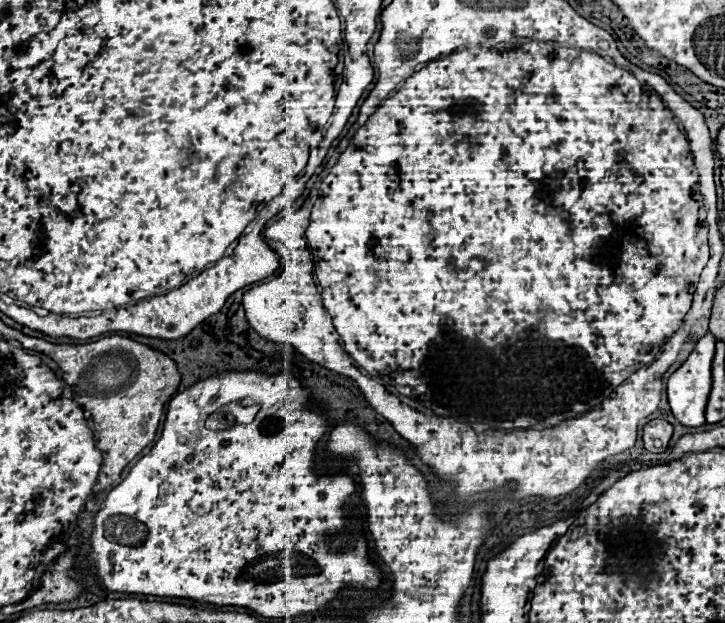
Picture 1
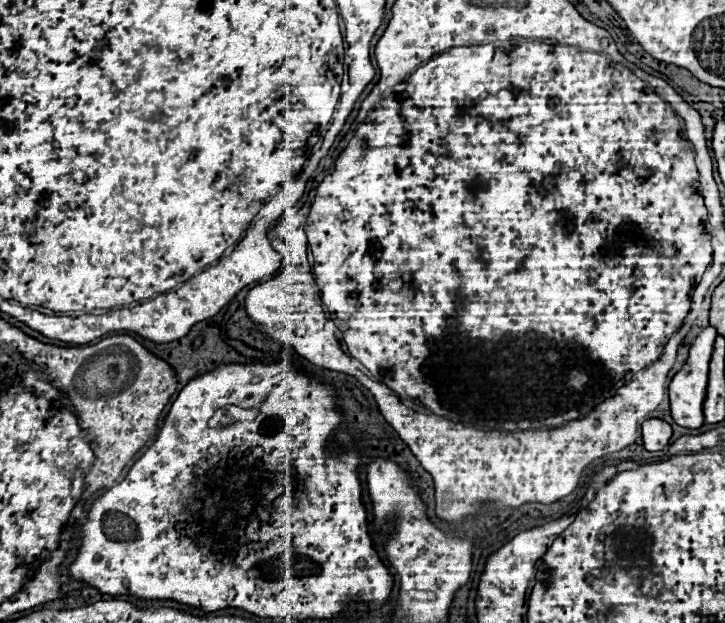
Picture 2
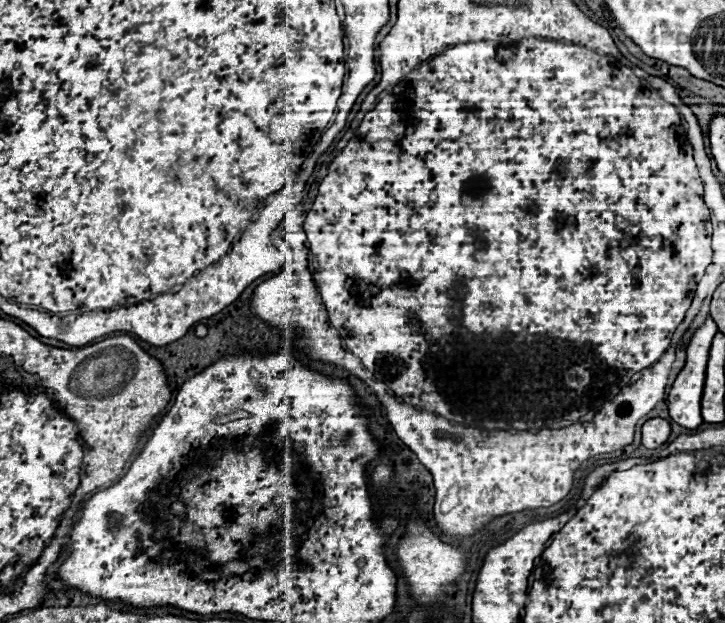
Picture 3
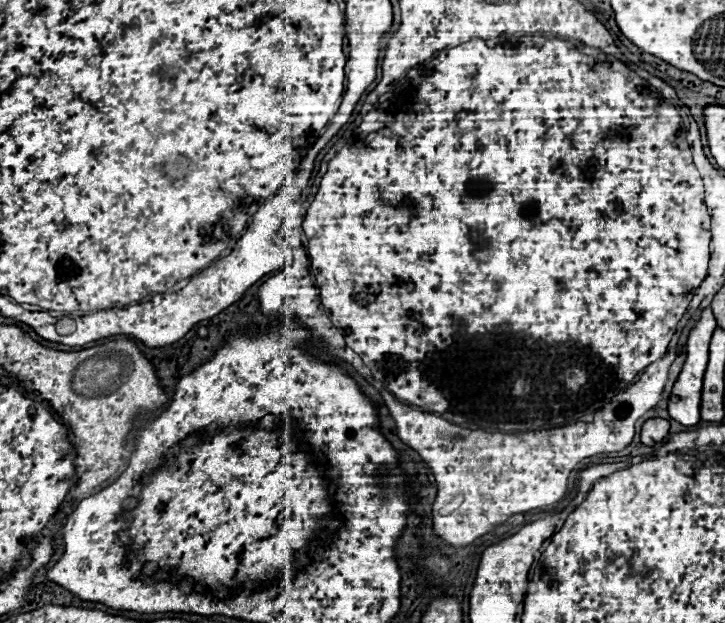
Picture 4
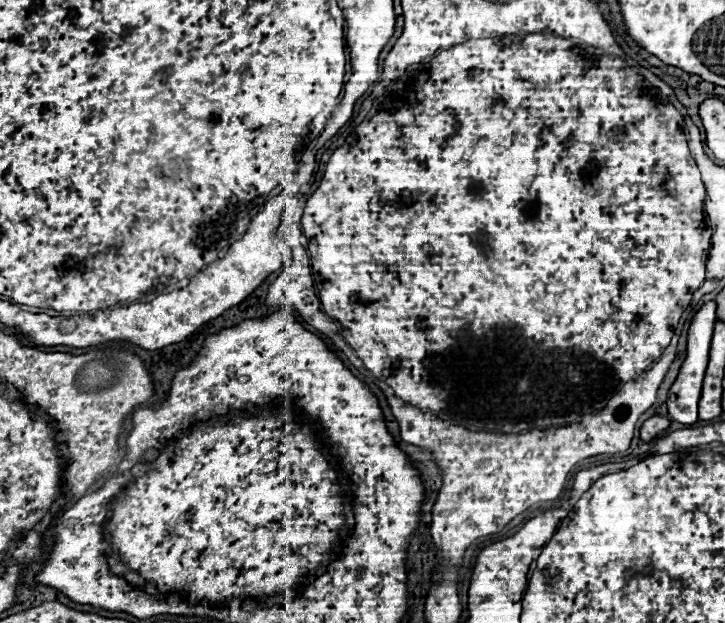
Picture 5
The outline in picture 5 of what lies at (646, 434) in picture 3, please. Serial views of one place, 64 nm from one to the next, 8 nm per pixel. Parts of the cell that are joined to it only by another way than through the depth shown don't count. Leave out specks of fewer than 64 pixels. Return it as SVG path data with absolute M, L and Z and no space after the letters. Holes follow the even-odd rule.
M652 416L652 418L648 418L648 420L642 424L642 428L640 428L640 438L642 438L644 442L650 442L650 440L654 440L656 436L660 436L668 426L670 426L670 418Z

